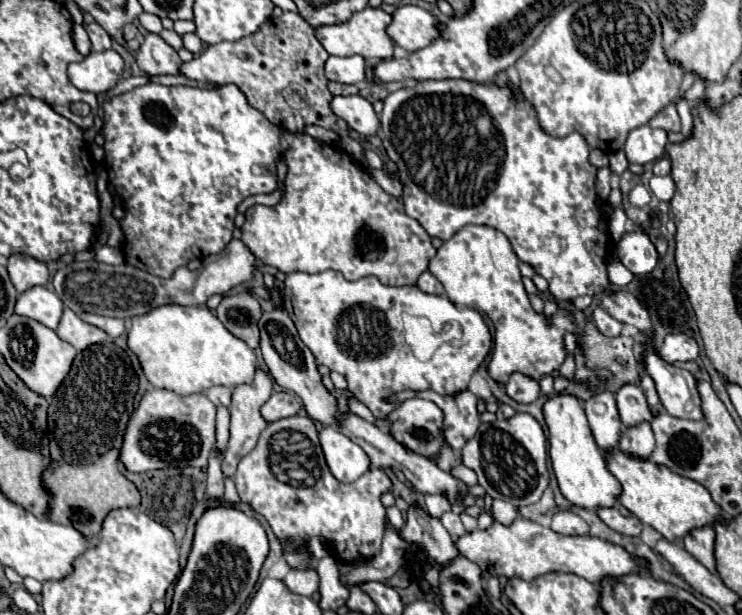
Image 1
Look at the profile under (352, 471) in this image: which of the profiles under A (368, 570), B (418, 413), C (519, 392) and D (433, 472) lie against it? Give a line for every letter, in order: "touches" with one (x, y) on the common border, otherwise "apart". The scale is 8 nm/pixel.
A: apart
B: apart
C: apart
D: touches (357, 444)

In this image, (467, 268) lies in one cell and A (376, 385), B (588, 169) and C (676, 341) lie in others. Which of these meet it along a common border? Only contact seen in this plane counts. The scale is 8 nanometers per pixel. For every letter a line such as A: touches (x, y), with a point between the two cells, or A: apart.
A: touches (467, 306)
B: touches (493, 228)
C: apart

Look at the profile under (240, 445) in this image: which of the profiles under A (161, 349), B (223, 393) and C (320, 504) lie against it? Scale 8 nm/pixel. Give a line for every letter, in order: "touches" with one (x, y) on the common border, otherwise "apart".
A: touches (247, 382)
B: touches (230, 397)
C: touches (251, 450)

